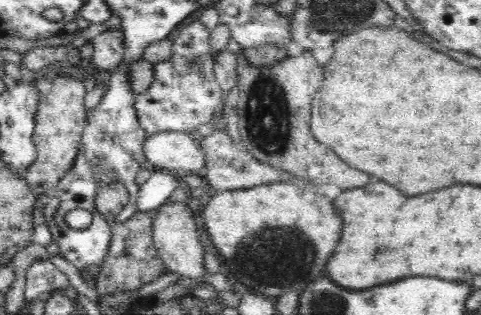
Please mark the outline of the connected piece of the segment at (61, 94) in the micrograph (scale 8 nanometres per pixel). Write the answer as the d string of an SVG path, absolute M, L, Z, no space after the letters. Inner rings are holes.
M58 76L53 80L48 95L42 95L36 107L34 135L37 156L21 177L27 181L30 191L38 196L51 194L56 183L74 167L81 137L87 124L87 110L84 105L87 95L84 83L72 76Z

